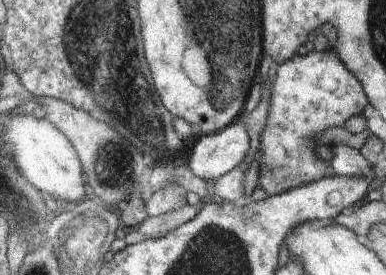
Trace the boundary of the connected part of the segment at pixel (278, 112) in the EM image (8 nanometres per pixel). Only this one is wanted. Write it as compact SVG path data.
M336 49L329 52L313 50L303 56L295 54L295 57L291 57L289 61L285 61L274 71L271 83L271 105L267 121L265 121L265 129L261 133L260 176L258 177L259 187L269 196L284 193L297 185L307 185L327 175L332 175L329 163L323 161L321 157L317 157L317 153L313 149L313 145L315 145L313 137L325 129L342 127L345 125L345 121L353 115L362 115L363 109L369 102L362 81L359 81L359 78L351 73L350 69L347 69Z

